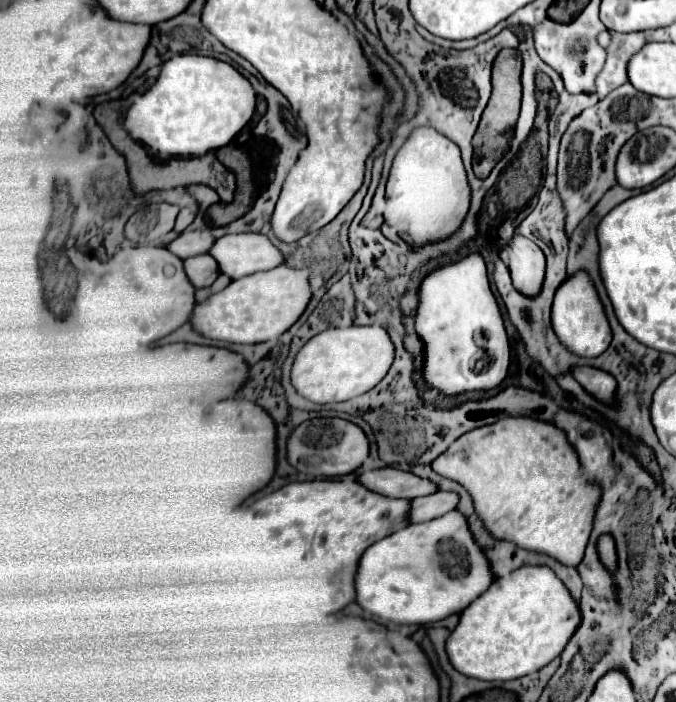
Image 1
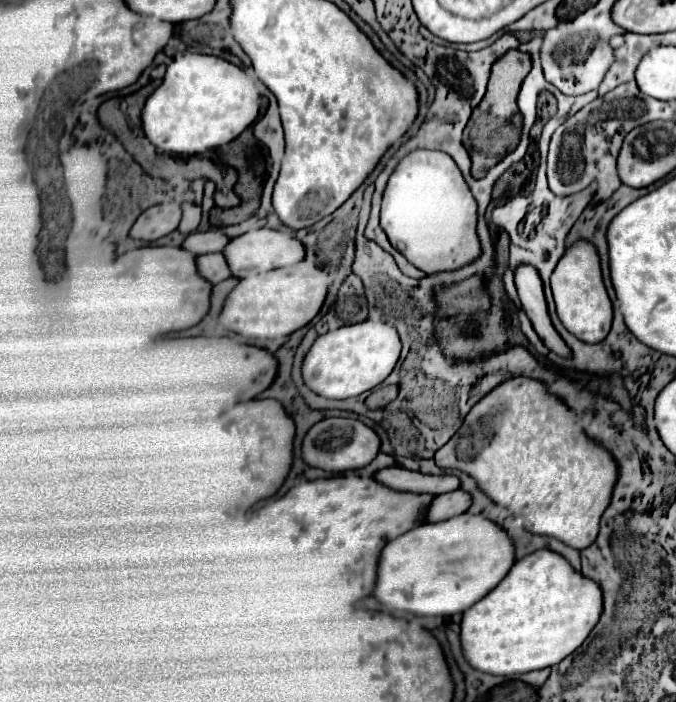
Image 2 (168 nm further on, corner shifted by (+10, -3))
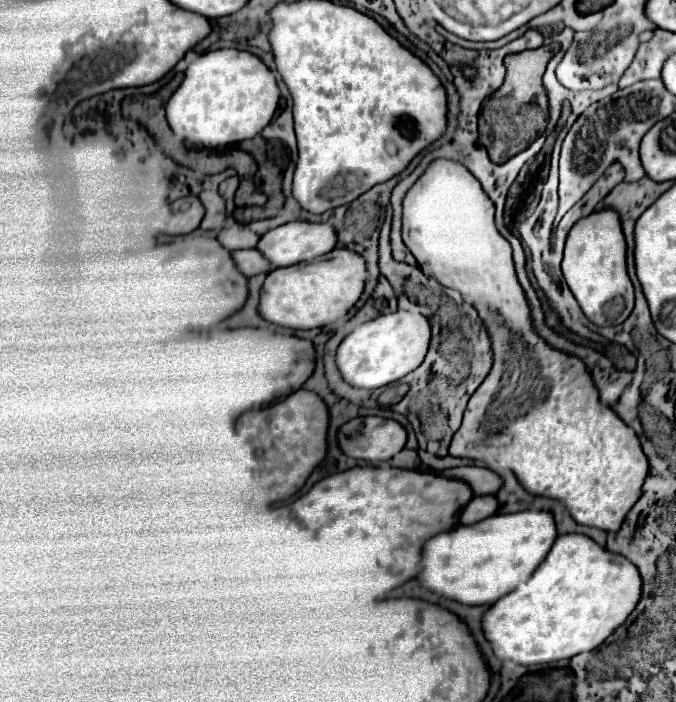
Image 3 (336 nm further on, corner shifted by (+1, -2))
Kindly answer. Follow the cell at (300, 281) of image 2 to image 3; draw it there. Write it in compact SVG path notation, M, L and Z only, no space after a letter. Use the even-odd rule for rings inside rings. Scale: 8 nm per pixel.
M324 256L310 262L300 262L294 266L278 268L268 274L262 294L260 294L260 314L278 326L310 330L328 326L342 316L360 300L366 286L366 260L356 256Z

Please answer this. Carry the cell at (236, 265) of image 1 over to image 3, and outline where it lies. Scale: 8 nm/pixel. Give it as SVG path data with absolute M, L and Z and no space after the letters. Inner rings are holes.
M288 222L282 224L270 232L266 232L260 242L258 242L258 250L278 268L282 266L292 266L298 262L306 262L306 260L314 260L322 254L328 254L330 250L334 250L338 238L336 238L336 230L332 224L328 222Z

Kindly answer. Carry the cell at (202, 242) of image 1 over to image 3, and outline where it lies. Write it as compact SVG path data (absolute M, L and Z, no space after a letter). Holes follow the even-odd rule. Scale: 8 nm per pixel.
M224 228L218 234L218 240L228 250L240 250L240 248L256 248L260 236L256 232L252 232L250 228L242 228L242 230L228 230L228 228Z

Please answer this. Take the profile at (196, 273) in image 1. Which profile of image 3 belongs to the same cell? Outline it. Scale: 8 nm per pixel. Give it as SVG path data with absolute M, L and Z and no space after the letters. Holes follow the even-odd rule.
M236 250L232 256L240 272L248 278L256 274L270 274L274 270L274 266L258 250Z

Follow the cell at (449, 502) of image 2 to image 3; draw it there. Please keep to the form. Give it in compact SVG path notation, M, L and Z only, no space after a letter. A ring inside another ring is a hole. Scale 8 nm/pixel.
M474 496L472 502L460 514L460 522L476 524L478 520L486 520L486 518L494 516L498 508L500 508L500 504L498 504L496 496Z

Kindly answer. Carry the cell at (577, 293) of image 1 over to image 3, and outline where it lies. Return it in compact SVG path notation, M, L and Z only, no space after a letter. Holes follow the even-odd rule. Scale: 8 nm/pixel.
M614 208L592 212L570 228L562 272L580 308L596 326L616 326L630 316L634 308L634 286L626 270L626 238L622 236L622 224Z

